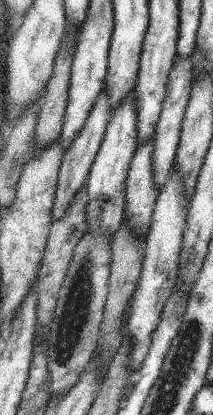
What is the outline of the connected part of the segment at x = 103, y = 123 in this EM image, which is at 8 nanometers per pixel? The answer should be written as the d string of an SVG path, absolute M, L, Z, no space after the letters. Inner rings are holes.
M103 90L99 94L99 98L93 105L83 128L75 137L73 144L66 150L59 172L58 185L56 186L56 195L54 196L54 205L52 208L52 220L58 221L65 216L69 205L73 202L75 195L81 190L81 187L86 184L86 180L92 167L93 161L98 154L103 137L106 133L107 123L111 118L111 110L106 97L106 92Z

